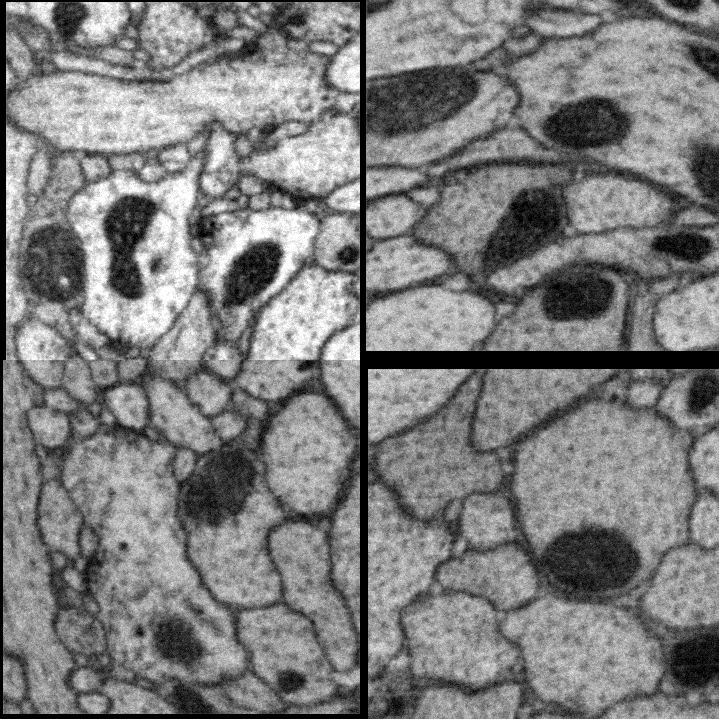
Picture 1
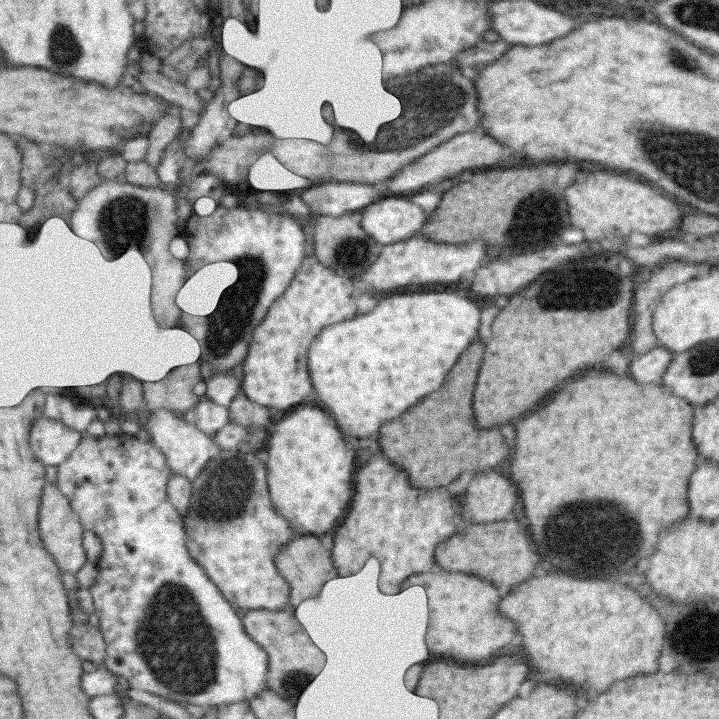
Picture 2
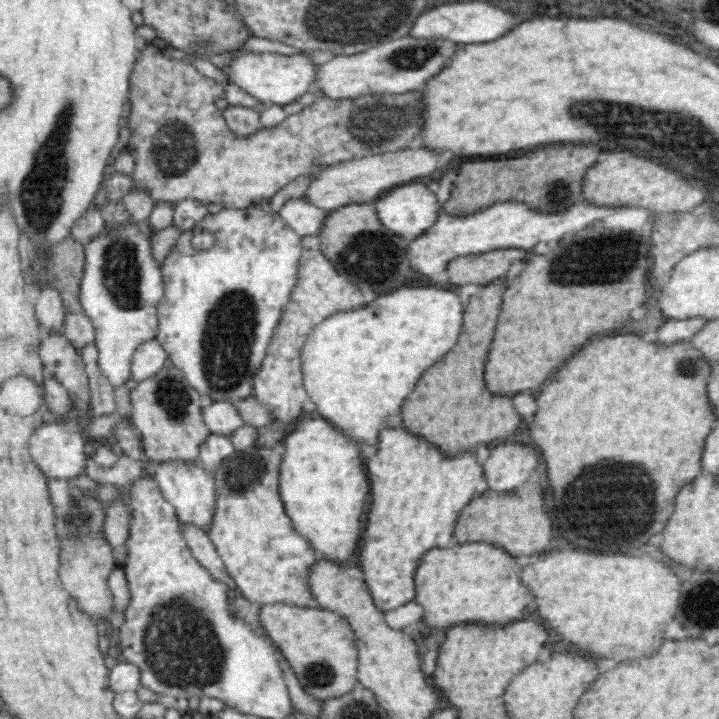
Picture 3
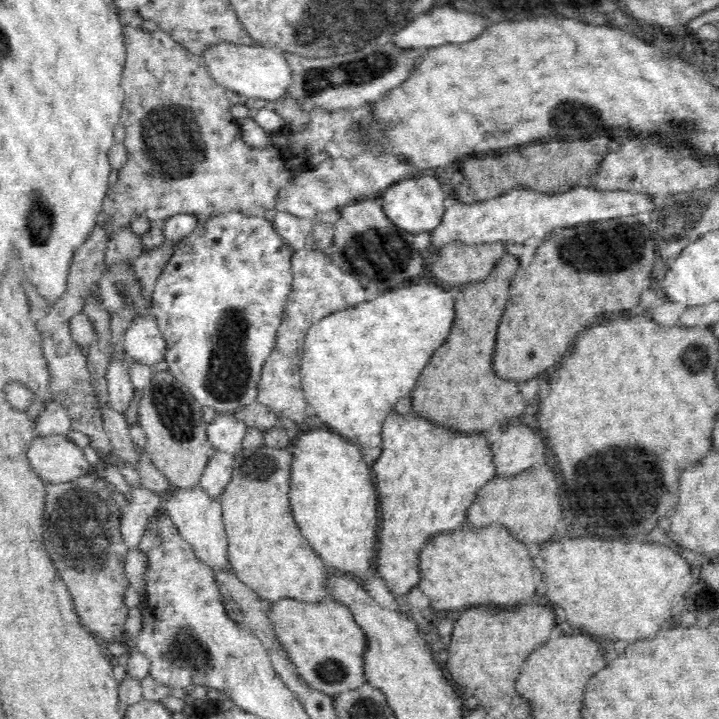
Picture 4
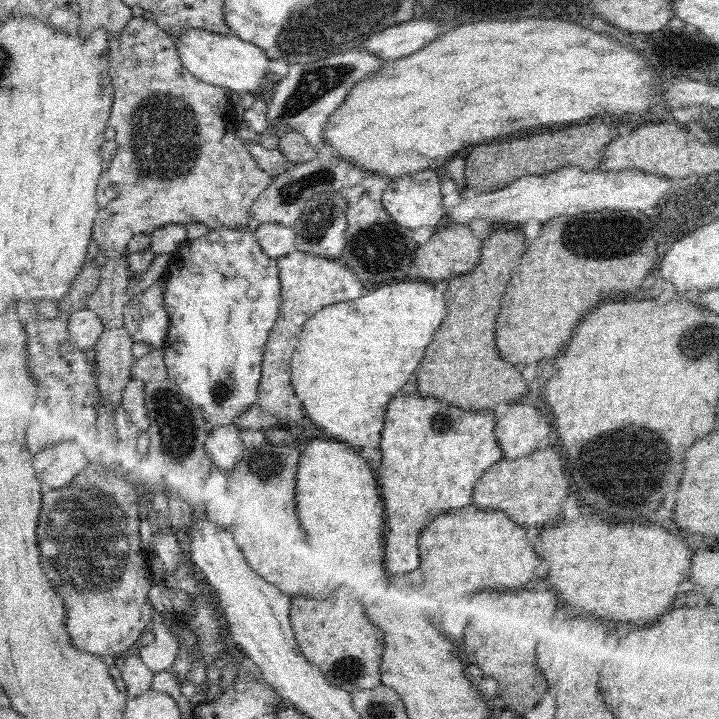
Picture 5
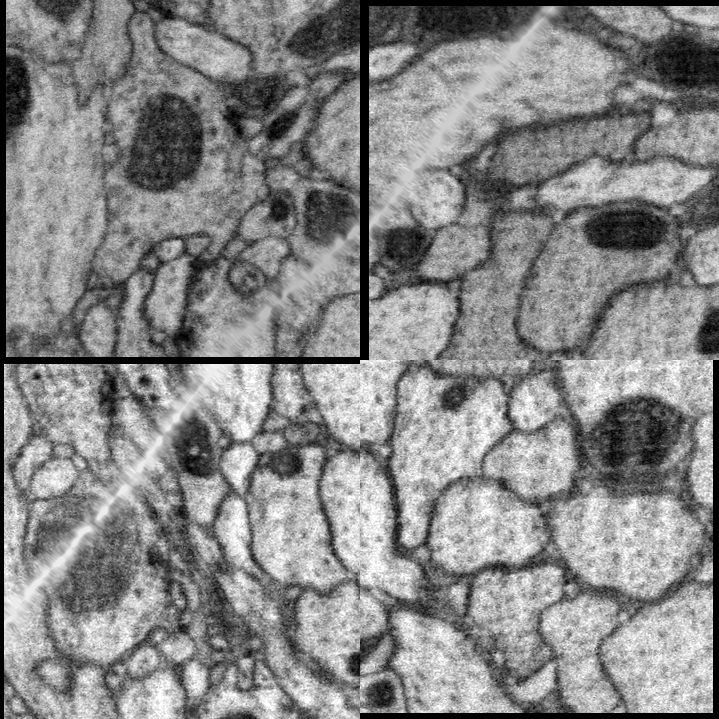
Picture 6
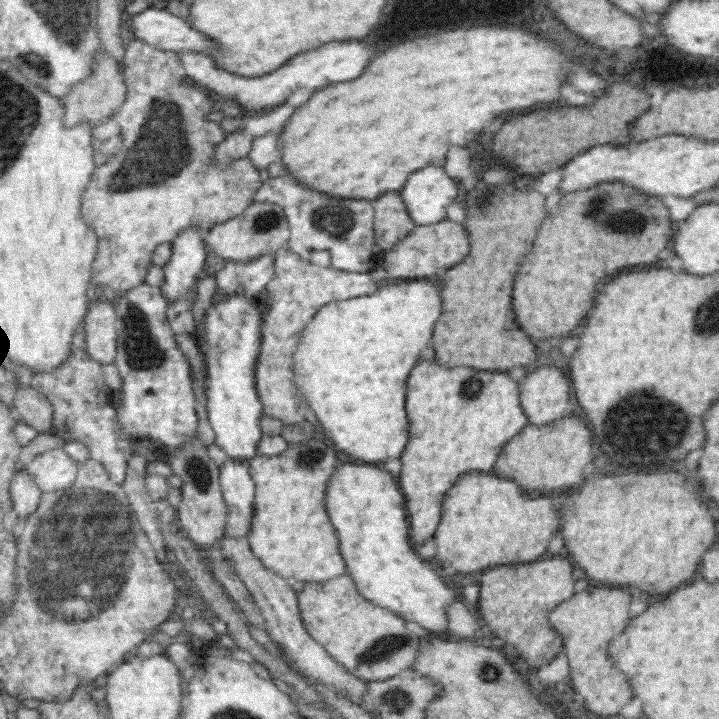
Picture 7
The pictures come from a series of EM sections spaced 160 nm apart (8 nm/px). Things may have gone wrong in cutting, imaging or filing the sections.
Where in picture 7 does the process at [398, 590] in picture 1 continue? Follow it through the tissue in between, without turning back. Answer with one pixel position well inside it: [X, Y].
[460, 418]

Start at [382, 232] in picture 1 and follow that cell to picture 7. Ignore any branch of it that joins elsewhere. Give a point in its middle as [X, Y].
[429, 192]

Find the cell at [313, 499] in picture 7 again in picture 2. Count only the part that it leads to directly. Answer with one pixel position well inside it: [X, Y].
[234, 531]

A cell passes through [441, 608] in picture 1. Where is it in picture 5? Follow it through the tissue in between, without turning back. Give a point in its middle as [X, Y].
[464, 548]

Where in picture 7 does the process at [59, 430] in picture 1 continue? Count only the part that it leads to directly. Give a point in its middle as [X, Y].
[54, 470]

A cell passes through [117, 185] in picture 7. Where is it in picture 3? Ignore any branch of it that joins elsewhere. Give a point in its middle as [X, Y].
[182, 149]

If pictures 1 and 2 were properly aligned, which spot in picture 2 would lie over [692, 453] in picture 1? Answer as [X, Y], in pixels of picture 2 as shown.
[684, 444]

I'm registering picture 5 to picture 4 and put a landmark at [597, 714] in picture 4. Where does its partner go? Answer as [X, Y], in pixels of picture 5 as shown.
[602, 716]

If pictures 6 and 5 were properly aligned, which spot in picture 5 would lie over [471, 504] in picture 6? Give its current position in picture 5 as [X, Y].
[468, 513]

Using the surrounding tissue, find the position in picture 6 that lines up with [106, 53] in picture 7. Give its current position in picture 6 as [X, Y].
[107, 55]

